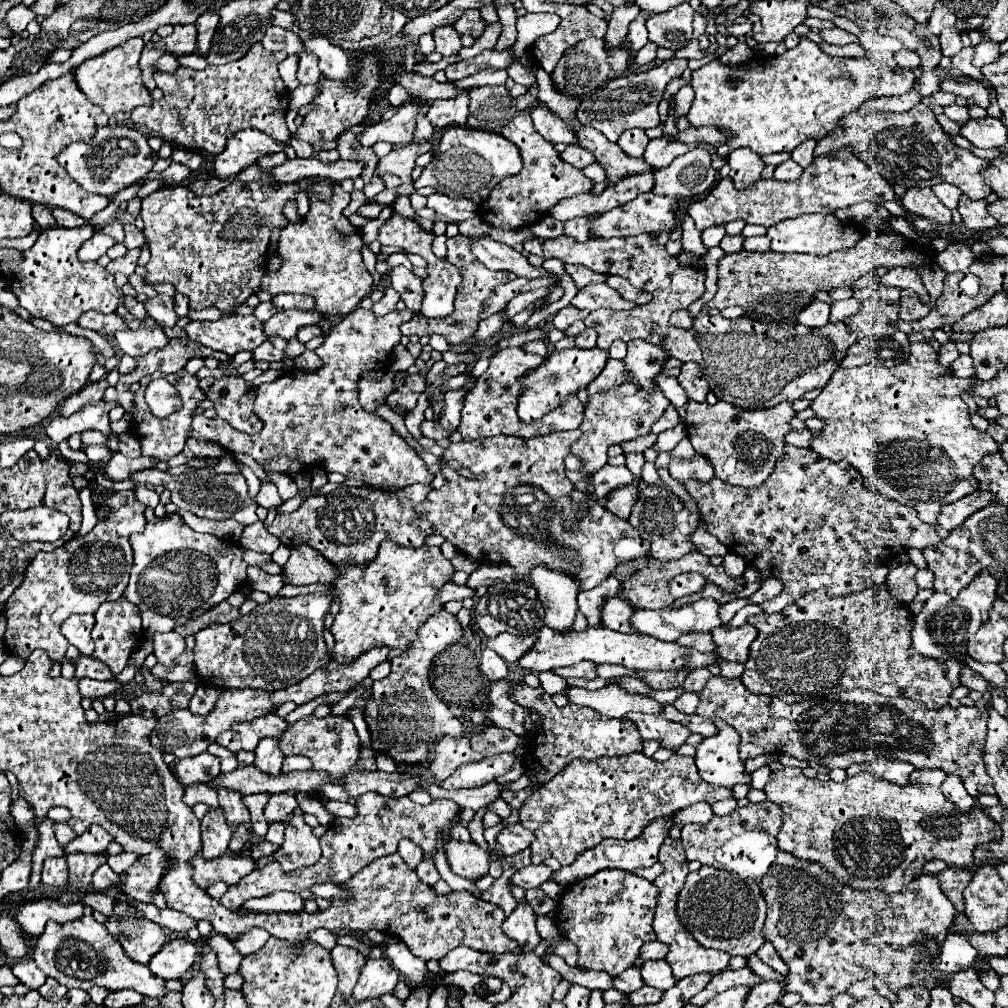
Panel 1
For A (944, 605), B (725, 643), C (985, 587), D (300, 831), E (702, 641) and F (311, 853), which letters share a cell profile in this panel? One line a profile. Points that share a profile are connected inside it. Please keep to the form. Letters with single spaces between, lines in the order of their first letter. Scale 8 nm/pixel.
A C
B
D F
E

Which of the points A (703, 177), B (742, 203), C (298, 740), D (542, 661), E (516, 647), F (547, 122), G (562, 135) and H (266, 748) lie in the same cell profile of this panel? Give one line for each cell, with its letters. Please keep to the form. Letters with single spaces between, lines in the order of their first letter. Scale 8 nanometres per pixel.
A
B
C
D
E
F G
H

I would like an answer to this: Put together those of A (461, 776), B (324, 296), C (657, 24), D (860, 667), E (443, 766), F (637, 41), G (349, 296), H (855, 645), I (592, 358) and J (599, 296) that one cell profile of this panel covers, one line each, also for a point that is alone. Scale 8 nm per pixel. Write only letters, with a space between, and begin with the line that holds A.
A
B G
C
D H
E
F
I
J

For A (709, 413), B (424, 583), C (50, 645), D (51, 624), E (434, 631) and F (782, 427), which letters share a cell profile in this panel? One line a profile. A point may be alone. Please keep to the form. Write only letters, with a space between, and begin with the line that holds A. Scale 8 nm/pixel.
A F
B
C D
E

